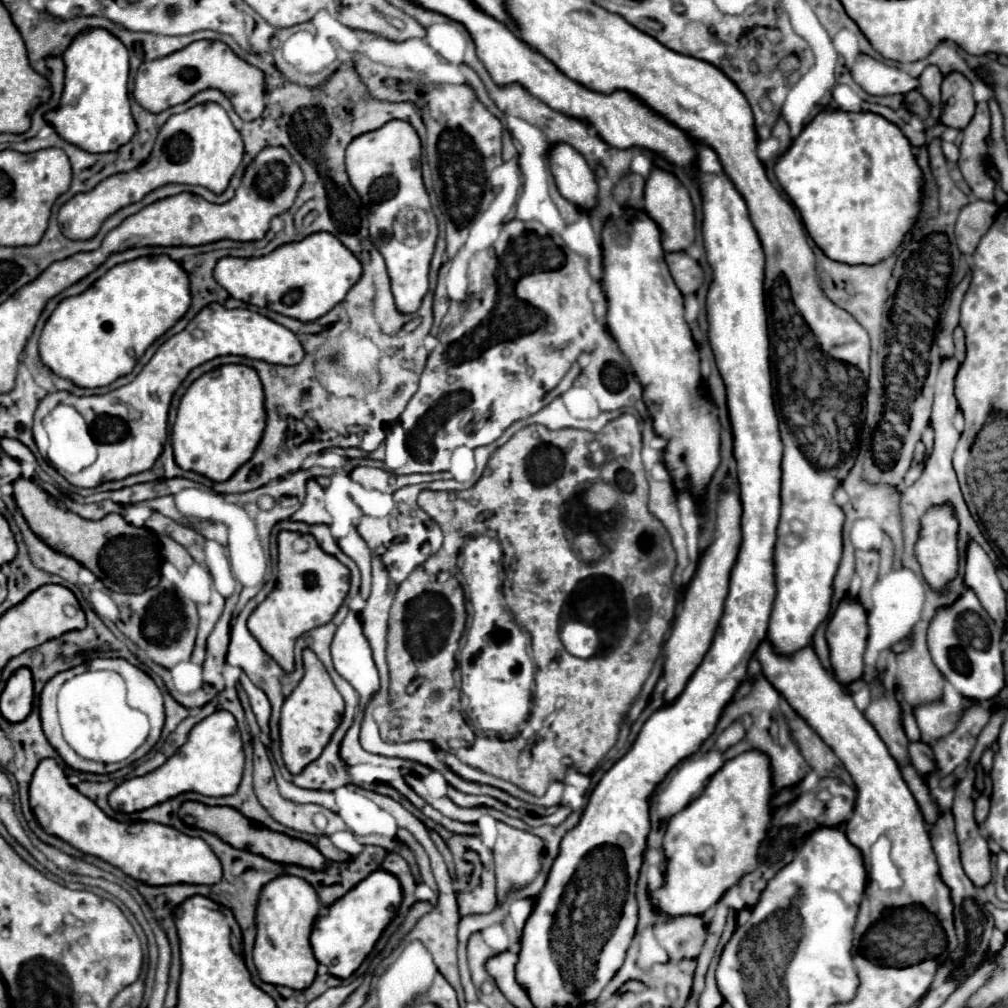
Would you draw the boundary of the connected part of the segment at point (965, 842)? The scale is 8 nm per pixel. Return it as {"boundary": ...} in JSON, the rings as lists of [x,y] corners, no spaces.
{"boundary":[[[973,775],[957,783],[951,813],[955,819],[955,833],[959,839],[963,871],[977,889],[983,889],[991,881],[991,851],[987,847],[987,839],[979,833],[979,827],[973,819],[971,793],[973,793]]]}

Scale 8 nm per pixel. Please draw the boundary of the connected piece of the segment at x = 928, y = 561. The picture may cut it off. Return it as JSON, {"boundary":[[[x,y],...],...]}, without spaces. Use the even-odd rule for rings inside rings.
{"boundary":[[[949,505],[931,507],[921,519],[921,537],[917,541],[917,559],[923,569],[923,577],[935,589],[943,589],[957,575],[957,519]]]}

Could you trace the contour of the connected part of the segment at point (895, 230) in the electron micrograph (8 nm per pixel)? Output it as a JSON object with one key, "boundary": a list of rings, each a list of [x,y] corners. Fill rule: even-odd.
{"boundary":[[[841,109],[833,113],[821,111],[801,131],[801,135],[793,139],[787,153],[779,157],[775,175],[787,197],[801,213],[811,239],[829,259],[839,263],[873,265],[893,255],[919,221],[923,207],[925,177],[911,153],[909,139],[897,125],[875,113],[849,113]]]}

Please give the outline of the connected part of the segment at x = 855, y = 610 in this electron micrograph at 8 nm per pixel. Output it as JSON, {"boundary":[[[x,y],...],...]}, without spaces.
{"boundary":[[[845,595],[841,603],[837,605],[833,617],[827,623],[825,631],[829,649],[831,649],[831,665],[833,673],[841,679],[841,685],[847,685],[863,675],[863,653],[865,653],[865,641],[867,641],[867,611],[857,603],[857,599]]]}

